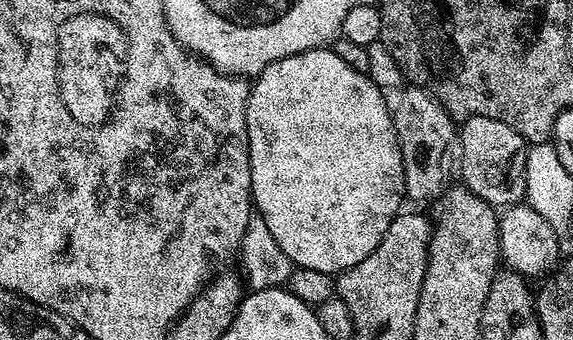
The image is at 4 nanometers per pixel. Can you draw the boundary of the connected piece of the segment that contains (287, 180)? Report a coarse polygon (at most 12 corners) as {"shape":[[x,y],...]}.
{"shape":[[333,48],[250,90],[252,205],[295,266],[403,208],[391,106]]}

